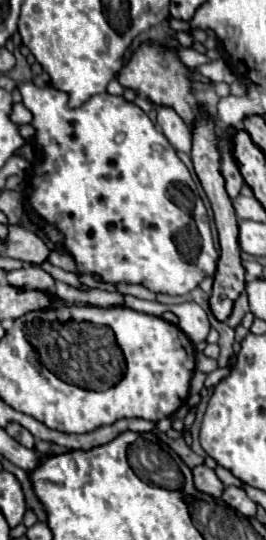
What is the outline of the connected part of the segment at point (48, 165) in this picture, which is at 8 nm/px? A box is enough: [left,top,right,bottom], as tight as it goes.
[19,82,219,296]

